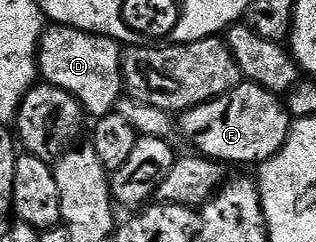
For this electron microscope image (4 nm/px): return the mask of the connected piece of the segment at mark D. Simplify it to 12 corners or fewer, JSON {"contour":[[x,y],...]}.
{"contour":[[52,26],[38,72],[92,118],[125,91],[121,45]]}

